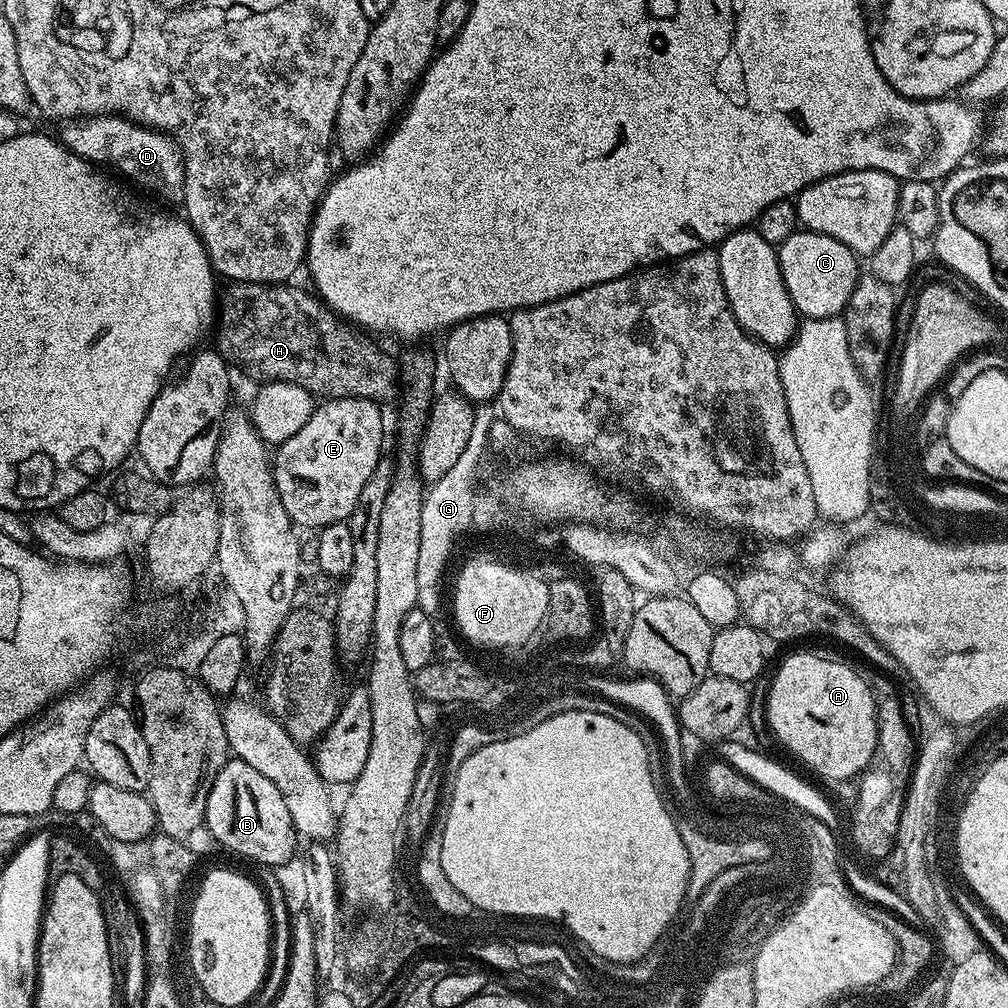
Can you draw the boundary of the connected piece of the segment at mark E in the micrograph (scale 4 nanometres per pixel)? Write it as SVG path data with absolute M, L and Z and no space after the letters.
M366 397L325 399L300 430L275 449L272 476L276 479L278 498L282 498L282 506L286 506L286 514L293 525L319 530L347 521L362 494L362 486L366 486L370 474L374 474L382 459L380 447L384 444L384 416L380 408L377 401Z

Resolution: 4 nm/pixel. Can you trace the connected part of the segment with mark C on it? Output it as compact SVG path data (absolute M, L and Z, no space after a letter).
M797 230L778 245L780 269L792 304L801 317L810 320L831 320L839 317L854 294L856 281L862 275L861 261L838 238L826 234Z

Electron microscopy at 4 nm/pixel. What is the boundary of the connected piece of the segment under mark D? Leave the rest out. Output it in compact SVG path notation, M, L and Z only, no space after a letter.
M123 114L77 118L61 128L64 129L58 132L60 143L83 160L108 170L117 168L121 177L129 176L134 183L168 200L179 201L183 197L184 155L180 152L180 145L169 133L146 128Z

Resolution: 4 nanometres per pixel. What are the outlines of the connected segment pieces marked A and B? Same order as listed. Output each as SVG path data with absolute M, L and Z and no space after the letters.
M796 652L780 664L768 688L768 724L772 732L805 764L828 780L859 777L876 749L876 707L867 679L840 660L827 660L812 652Z
M230 758L222 770L218 770L206 798L204 824L206 832L208 828L209 834L222 847L264 864L260 866L284 864L297 855L296 827L290 818L290 810L286 810L286 801L278 794L278 786L241 760Z

